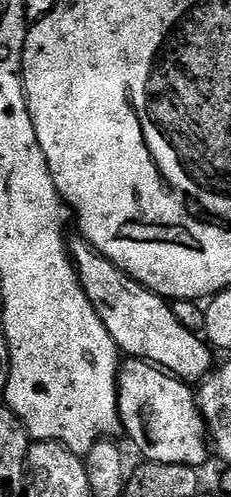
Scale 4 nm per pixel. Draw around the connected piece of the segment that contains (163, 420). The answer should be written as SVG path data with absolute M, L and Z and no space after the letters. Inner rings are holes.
M127 357L118 369L118 416L127 435L147 462L201 469L210 455L205 420L189 383L149 361Z

